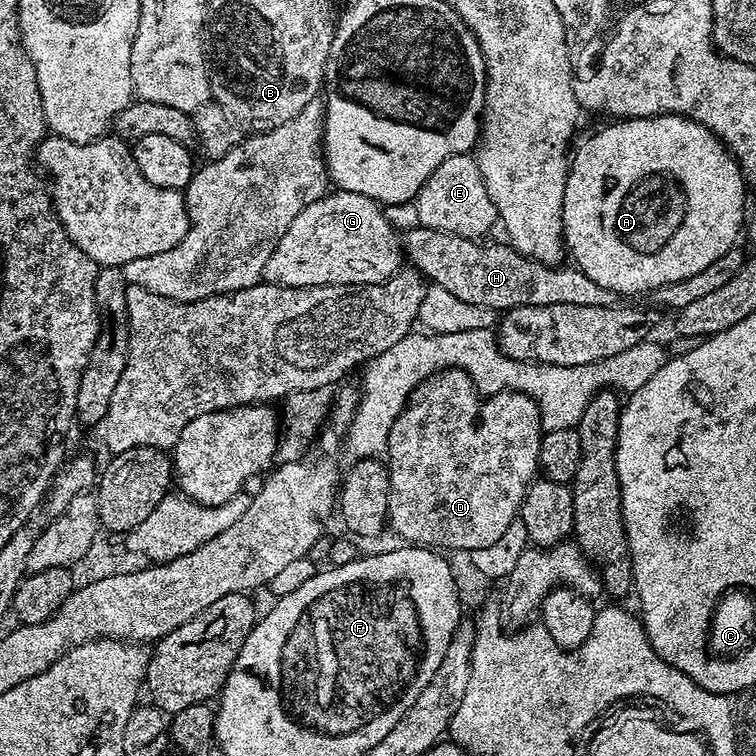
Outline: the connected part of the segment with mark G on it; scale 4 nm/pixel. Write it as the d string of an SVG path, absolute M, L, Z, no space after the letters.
M339 190L302 209L277 237L274 250L261 263L261 279L284 288L308 288L310 285L382 284L392 278L398 268L392 250L392 228L384 218L381 205L365 195Z

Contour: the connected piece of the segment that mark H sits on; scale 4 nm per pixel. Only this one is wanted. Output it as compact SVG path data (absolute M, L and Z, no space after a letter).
M415 226L404 236L404 252L408 255L408 260L425 276L425 281L442 286L442 290L450 290L450 294L454 294L454 298L462 298L462 302L470 302L470 306L482 306L483 308L490 308L493 310L507 310L509 308L521 308L522 306L554 306L555 304L569 304L570 306L596 306L602 308L611 308L617 303L617 293L606 290L602 286L595 284L590 278L586 278L586 274L580 271L575 266L569 268L560 268L556 264L547 264L541 260L533 259L531 256L524 256L521 252L516 251L515 248L509 246L507 243L501 244L484 244L488 242L481 242L476 238L469 238L467 236L455 236L449 232L439 232L433 228L426 228L423 226Z

